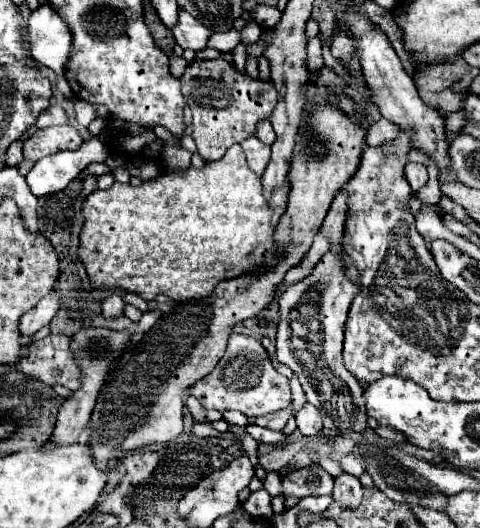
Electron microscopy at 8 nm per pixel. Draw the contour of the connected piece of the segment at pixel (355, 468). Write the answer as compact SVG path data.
M350 451L350 453L344 455L338 463L340 463L340 469L342 469L342 471L352 473L352 475L356 475L356 477L360 477L362 471L364 471L364 467L366 467L366 463L362 463L362 455L358 457L358 451Z

